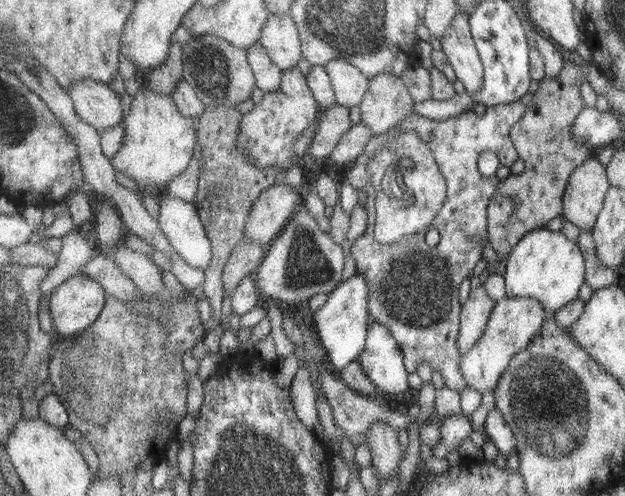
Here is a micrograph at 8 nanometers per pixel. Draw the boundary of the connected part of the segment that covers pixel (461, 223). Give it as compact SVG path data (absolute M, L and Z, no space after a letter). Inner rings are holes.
M516 101L512 104L489 106L482 116L478 116L472 110L463 114L462 117L449 120L431 120L429 117L421 116L415 112L402 121L399 126L370 138L366 150L357 158L353 168L345 177L353 188L364 190L367 196L367 202L364 204L368 214L366 230L352 243L351 255L356 262L356 273L364 275L369 284L369 309L372 320L375 323L385 325L395 336L395 340L404 352L405 366L409 372L416 372L422 362L427 362L433 371L440 372L446 387L460 393L469 388L467 379L461 371L463 355L459 346L459 338L461 336L463 304L460 302L460 286L466 278L471 277L476 264L483 258L482 250L484 247L482 247L480 240L489 242L489 202L500 190L498 176L484 176L481 169L478 168L478 160L483 152L494 151L503 166L512 168L512 165L518 160L519 154L510 132L513 126L525 116L528 108L529 106L526 106L524 102ZM406 132L416 133L434 151L434 156L441 164L442 173L446 177L446 183L449 184L448 198L430 226L416 232L416 234L403 237L399 242L382 244L375 237L376 187L372 185L368 164L372 162L374 154L378 154L382 148L386 148L396 136ZM430 228L436 228L440 234L439 242L435 246L430 246L426 242L426 231Z

